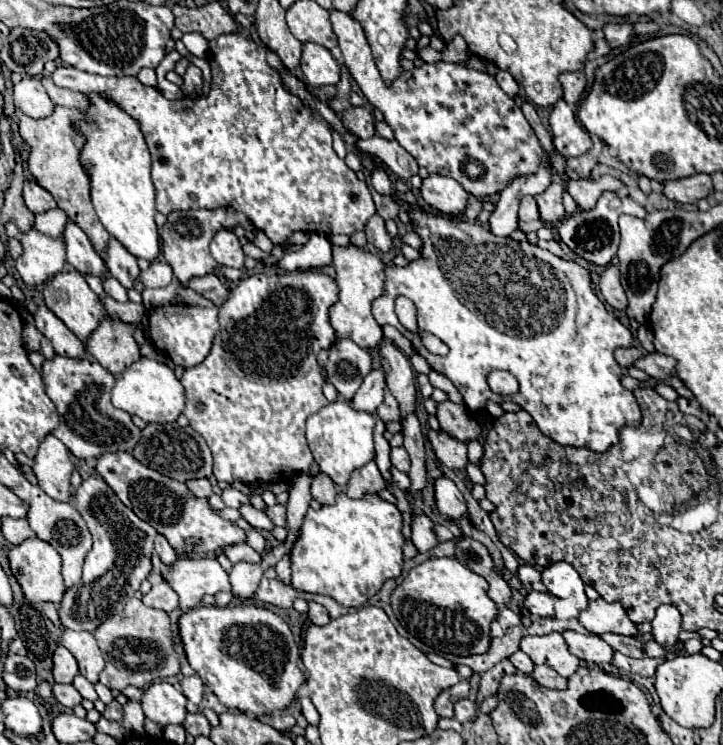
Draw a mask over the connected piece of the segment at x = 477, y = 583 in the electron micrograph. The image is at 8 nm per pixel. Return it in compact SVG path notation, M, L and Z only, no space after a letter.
M428 558L426 562L418 564L410 570L404 582L392 592L392 610L400 624L426 646L434 648L436 652L448 654L484 654L490 646L490 622L498 616L496 604L486 594L488 582L474 574L470 568L462 566L456 558Z

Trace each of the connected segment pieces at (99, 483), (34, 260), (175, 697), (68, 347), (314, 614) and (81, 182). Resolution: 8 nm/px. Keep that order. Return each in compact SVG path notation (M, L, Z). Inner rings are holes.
M90 476L82 482L76 490L76 508L86 520L94 544L84 560L80 582L64 592L58 604L58 616L62 628L94 632L110 616L124 610L126 602L138 592L142 580L146 580L158 532L124 506L100 476Z
M8 224L6 228L10 238L20 240L24 248L22 256L16 260L16 270L28 286L40 286L48 282L54 274L64 270L66 252L64 252L62 240L54 240L36 230L20 232L12 224Z
M168 682L152 684L142 694L142 710L146 718L166 724L182 724L186 716L186 698Z
M40 306L34 314L38 330L52 342L56 354L66 354L70 358L82 358L84 356L84 344L74 338L74 334L64 326L64 322L54 316L46 306Z
M308 602L308 618L316 626L324 626L324 624L330 622L330 616L328 616L326 608L320 606L320 604L316 604L316 602Z
M56 106L54 112L42 120L28 118L18 110L16 114L20 118L20 136L30 146L28 170L32 178L54 196L58 208L62 208L68 214L68 218L74 218L74 222L90 238L94 250L102 254L106 250L110 234L106 232L102 222L98 222L98 214L94 214L94 206L90 202L90 182L82 170L82 164L78 162L78 154L82 150L82 136L78 134L78 130L72 128L72 120L80 118L80 112L76 108Z

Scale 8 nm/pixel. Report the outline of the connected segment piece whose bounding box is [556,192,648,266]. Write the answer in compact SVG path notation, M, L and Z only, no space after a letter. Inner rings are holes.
M604 192L592 210L576 212L576 214L568 216L566 222L558 222L556 228L558 228L562 242L570 250L574 250L578 256L582 256L584 260L588 260L592 264L606 266L610 262L610 258L616 254L618 244L620 244L620 228L618 228L620 214L632 214L632 216L646 218L648 212L642 206L638 206L630 196L620 196L616 192Z

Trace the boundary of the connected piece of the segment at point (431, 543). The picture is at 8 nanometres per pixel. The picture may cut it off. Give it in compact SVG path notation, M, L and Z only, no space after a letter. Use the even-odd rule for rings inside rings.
M414 514L414 522L412 522L412 542L414 546L418 548L418 552L426 552L426 550L432 550L438 540L436 536L432 534L432 520L428 516L416 516Z

